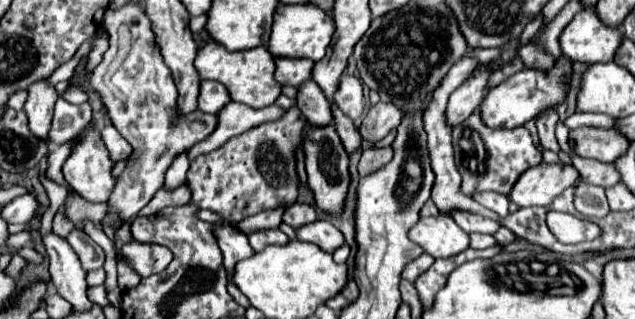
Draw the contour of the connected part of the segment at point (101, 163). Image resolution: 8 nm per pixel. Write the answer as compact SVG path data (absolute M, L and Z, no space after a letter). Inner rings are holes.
M90 129L90 131L84 131L76 143L76 137L72 139L72 153L70 157L66 159L64 167L64 177L66 181L74 187L76 193L80 193L86 201L92 201L92 203L102 203L102 201L108 201L112 189L114 189L114 177L112 177L112 161L110 161L110 155L104 147L104 141L100 139L100 131L96 129Z

